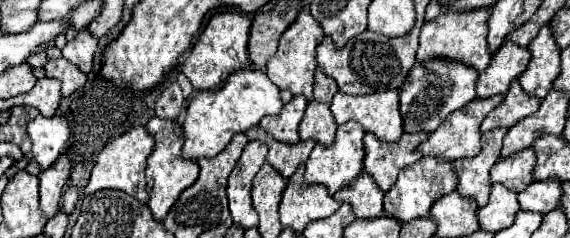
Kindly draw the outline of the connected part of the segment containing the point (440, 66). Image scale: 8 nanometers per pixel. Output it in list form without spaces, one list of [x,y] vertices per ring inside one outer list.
[[[429,60],[429,64],[413,64],[409,76],[399,88],[401,94],[401,116],[405,122],[405,132],[433,132],[451,112],[463,108],[477,98],[477,70],[467,64],[457,64],[455,60]]]

